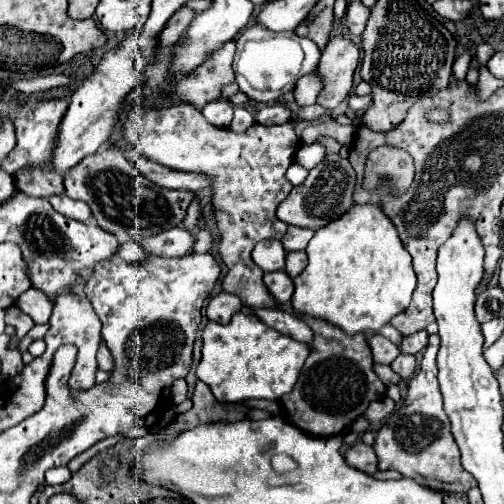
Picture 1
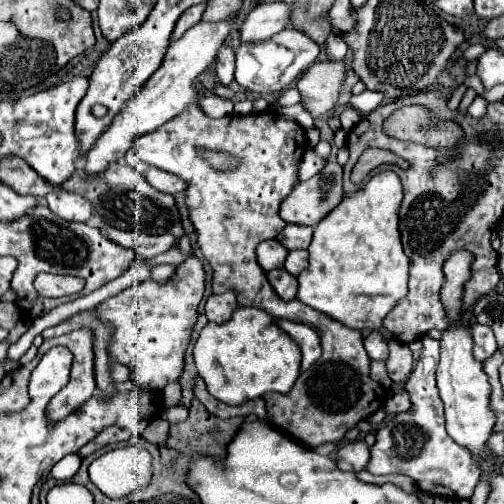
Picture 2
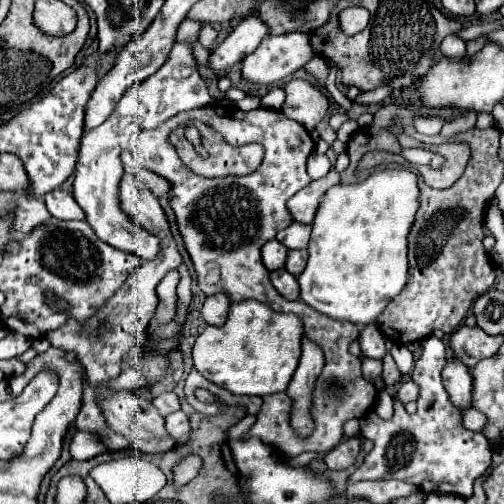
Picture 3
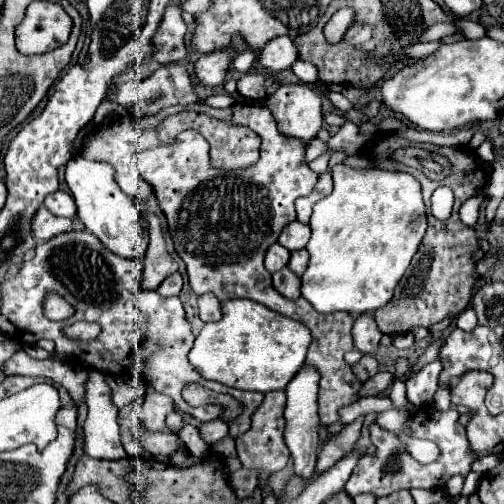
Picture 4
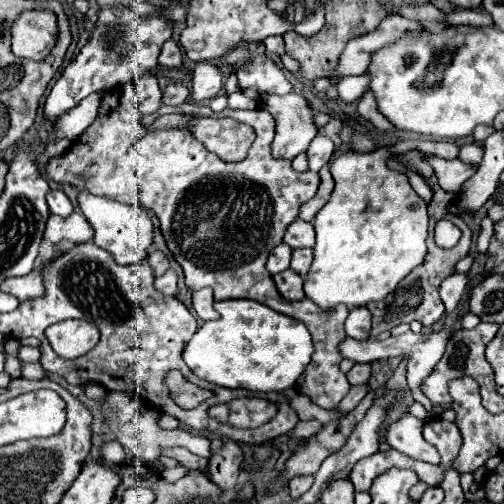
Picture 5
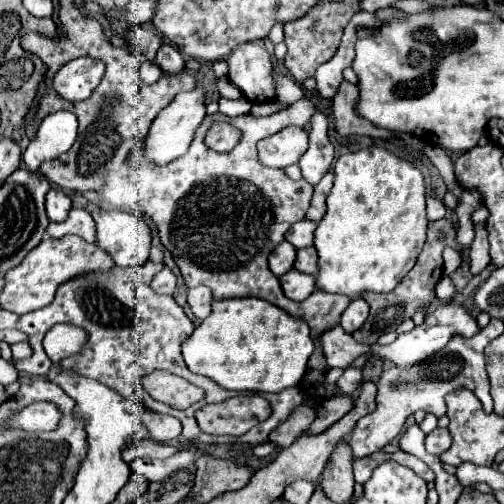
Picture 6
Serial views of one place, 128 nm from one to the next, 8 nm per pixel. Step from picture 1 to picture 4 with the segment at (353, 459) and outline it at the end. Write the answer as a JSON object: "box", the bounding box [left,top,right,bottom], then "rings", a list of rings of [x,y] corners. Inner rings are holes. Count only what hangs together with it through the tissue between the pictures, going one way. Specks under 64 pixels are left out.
{"box":[316,416,364,472],"rings":[[[364,416],[356,418],[352,424],[348,424],[346,428],[342,428],[342,432],[332,434],[320,448],[318,452],[318,460],[316,460],[316,472],[324,472],[328,466],[336,464],[336,460],[340,460],[340,456],[344,456],[344,452],[352,450],[352,444],[356,444],[358,436],[360,436],[360,428],[364,424]]]}

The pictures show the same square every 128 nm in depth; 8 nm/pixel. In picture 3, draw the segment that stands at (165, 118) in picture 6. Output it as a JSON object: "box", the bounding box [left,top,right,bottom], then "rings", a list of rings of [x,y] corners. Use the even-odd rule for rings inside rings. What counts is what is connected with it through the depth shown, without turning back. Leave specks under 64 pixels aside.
{"box":[208,14,268,74],"rings":[[[256,14],[246,16],[232,30],[232,34],[210,52],[208,68],[212,68],[216,74],[230,70],[234,64],[242,62],[248,56],[248,52],[254,52],[258,44],[266,38],[266,34],[268,28]]]}

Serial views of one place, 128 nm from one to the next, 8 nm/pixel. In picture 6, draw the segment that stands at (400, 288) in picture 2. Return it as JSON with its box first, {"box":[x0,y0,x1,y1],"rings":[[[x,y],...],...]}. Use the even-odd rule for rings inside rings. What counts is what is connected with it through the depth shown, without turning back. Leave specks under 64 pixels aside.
{"box":[314,146,428,296],"rings":[[[368,146],[368,148],[362,148],[358,152],[348,152],[348,154],[342,154],[336,164],[334,164],[334,186],[332,186],[332,192],[328,194],[326,198],[326,206],[328,206],[328,212],[326,216],[320,220],[318,228],[316,228],[316,238],[314,238],[314,246],[318,250],[318,276],[316,276],[316,286],[326,290],[326,292],[336,292],[336,294],[348,294],[348,296],[356,296],[364,290],[372,290],[372,292],[390,292],[416,264],[416,258],[424,246],[424,240],[426,240],[426,226],[428,226],[428,220],[426,220],[426,186],[424,186],[424,174],[412,164],[412,162],[406,162],[404,158],[392,154],[390,150],[382,148],[382,146]]]}

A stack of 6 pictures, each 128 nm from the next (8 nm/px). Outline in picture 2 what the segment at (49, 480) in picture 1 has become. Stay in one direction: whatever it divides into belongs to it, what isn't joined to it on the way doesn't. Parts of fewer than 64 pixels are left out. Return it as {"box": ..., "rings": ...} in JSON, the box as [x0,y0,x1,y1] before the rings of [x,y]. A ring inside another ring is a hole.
{"box":[50,454,82,482],"rings":[[[68,454],[68,456],[64,456],[64,458],[52,468],[50,474],[52,474],[58,482],[66,482],[66,480],[70,480],[70,478],[78,472],[80,462],[82,462],[82,458],[80,458],[78,454]]]}

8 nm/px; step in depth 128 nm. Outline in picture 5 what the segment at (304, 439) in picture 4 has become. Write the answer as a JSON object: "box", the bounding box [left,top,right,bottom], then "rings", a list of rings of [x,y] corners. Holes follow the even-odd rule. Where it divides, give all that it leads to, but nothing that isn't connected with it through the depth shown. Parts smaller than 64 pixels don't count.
{"box":[288,476,312,500],"rings":[[[298,476],[298,478],[292,478],[288,488],[290,488],[290,496],[292,500],[298,500],[304,492],[308,492],[308,488],[312,486],[312,476]]]}

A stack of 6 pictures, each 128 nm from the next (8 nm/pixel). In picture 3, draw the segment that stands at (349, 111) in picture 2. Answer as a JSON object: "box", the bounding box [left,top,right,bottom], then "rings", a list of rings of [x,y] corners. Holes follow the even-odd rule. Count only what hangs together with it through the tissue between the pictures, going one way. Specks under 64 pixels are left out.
{"box":[326,66,352,114],"rings":[[[330,66],[330,76],[328,76],[328,80],[326,80],[326,90],[328,90],[328,94],[345,109],[345,113],[347,114],[352,107],[352,102],[336,88],[336,74],[338,74],[338,70],[336,70],[334,66]]]}

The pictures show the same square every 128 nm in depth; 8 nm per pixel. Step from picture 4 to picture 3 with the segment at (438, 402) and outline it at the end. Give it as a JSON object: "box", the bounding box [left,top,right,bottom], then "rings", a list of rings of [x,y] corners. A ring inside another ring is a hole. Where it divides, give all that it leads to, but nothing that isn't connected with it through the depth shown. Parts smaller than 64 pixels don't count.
{"box":[442,358,472,410],"rings":[[[454,358],[448,360],[448,364],[442,370],[442,384],[444,384],[444,390],[448,392],[452,404],[456,404],[456,408],[464,410],[470,406],[470,392],[472,392],[470,370],[464,368],[462,364],[458,364],[458,360],[454,360]]]}

